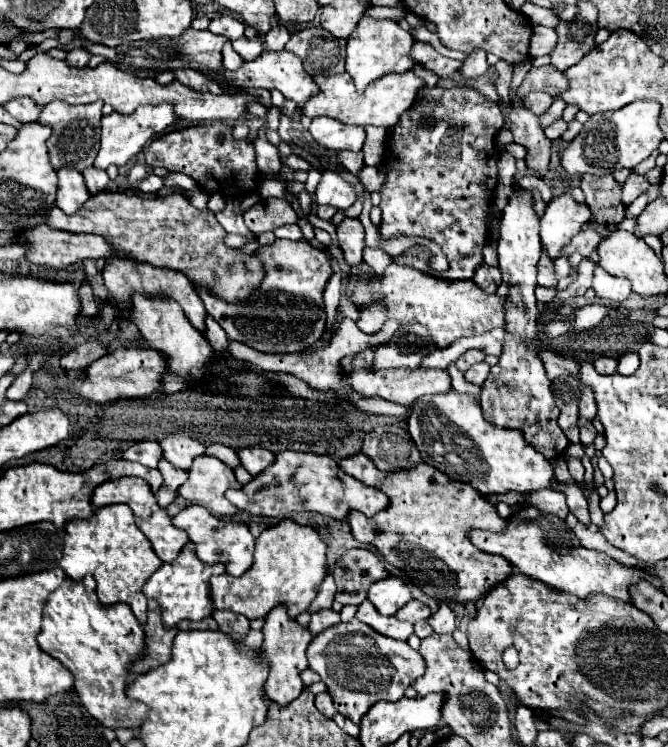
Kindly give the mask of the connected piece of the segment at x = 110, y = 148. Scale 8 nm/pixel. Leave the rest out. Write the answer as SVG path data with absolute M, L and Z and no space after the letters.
M162 104L162 106L142 106L138 110L134 110L132 114L116 114L112 112L110 116L102 118L102 134L100 134L100 150L98 156L94 160L94 168L106 170L108 166L124 166L132 156L136 156L144 144L150 138L156 138L158 134L162 134L166 128L172 128L176 124L172 106Z

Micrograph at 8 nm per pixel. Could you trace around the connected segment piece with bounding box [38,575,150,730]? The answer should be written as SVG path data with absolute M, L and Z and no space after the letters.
M91 575L82 582L64 580L46 602L42 632L38 636L42 650L60 660L74 676L74 688L86 710L106 728L140 728L148 706L126 696L126 684L132 662L146 652L146 634L126 604L102 606L96 595L96 581Z

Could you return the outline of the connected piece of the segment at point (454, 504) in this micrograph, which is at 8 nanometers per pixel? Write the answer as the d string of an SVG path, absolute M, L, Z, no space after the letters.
M362 452L338 460L338 466L364 484L380 488L390 498L390 506L374 518L350 510L348 524L352 536L358 542L376 546L392 566L408 572L410 580L428 596L440 602L476 602L480 594L512 574L512 566L502 556L486 554L468 540L468 532L474 528L502 532L506 526L506 520L496 512L494 504L482 498L470 484L452 480L424 462L410 470L382 472Z

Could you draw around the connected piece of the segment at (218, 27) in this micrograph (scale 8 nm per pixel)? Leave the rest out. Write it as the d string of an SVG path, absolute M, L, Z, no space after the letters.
M216 16L210 22L208 30L214 34L220 34L220 36L226 36L228 40L238 40L244 36L244 22L232 18L232 16Z

